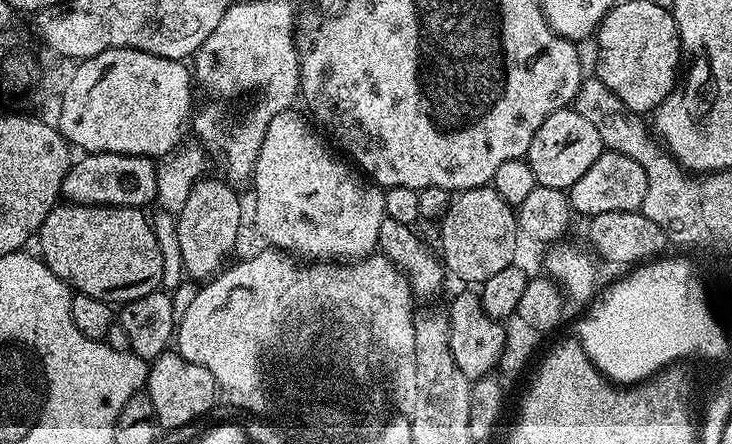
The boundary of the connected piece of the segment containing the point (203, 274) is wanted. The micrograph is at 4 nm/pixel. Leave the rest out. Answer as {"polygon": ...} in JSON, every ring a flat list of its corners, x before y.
{"polygon":[[220,178,197,179,190,194,175,217,176,248,184,268,197,282,207,282,229,263,228,255,236,252,232,244,236,233,237,200,227,188,220,187]]}

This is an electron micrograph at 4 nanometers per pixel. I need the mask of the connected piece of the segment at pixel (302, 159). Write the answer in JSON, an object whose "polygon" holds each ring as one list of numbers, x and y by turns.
{"polygon":[[283,112,270,122,266,138,262,138,262,150,258,150,256,170,250,177,259,184,257,210,265,236,272,247,296,258,309,256,312,262,352,262,373,255,385,219,383,191,332,156,312,133,313,125,294,113]]}

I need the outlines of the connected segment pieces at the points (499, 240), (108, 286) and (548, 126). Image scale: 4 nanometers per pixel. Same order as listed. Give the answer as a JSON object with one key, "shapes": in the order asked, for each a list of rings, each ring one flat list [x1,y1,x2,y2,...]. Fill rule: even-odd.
{"shapes":[[[491,186,471,188,453,195,452,205,438,221,438,228,440,228,439,259,451,275,453,272,458,279,468,283,465,285,482,285,486,282,486,278,506,270,506,266,510,266,517,259,516,208,504,201]],[[57,203,40,227,38,255,69,289,113,306,123,306,157,291,164,276,160,240,144,215,138,208]],[[569,106,550,114,550,118,538,126,526,159,530,170,534,170,537,185,567,190,586,174,586,170,590,170,590,166,594,166,603,151,605,147,602,138,598,138,598,130,594,130,593,124,582,118,575,107]]]}

